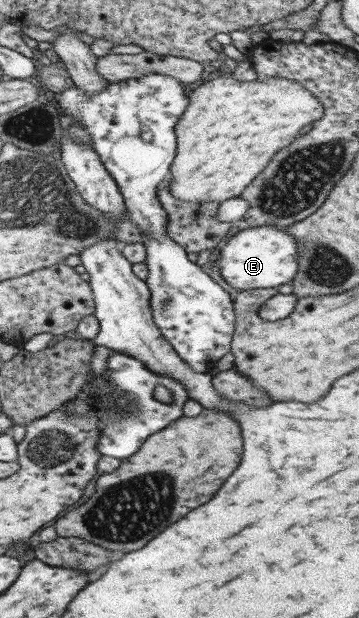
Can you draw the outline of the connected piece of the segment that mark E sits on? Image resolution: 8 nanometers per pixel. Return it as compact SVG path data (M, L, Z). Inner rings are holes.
M264 224L245 228L228 239L218 253L219 273L234 289L246 290L256 287L274 287L289 283L296 275L296 238L285 227Z

